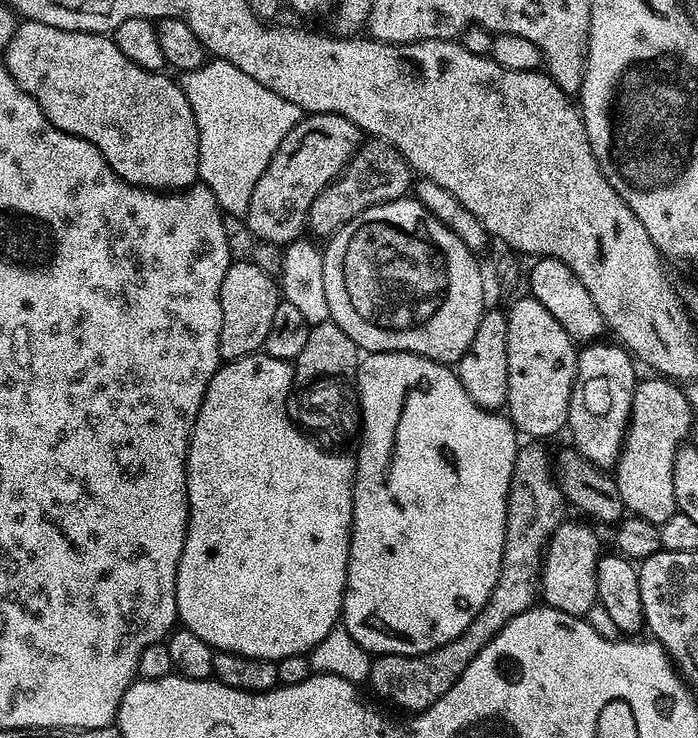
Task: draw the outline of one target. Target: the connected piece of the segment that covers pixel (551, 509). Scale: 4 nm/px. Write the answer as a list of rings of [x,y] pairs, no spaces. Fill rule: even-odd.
[[[539,443],[529,444],[532,444],[529,448],[521,447],[516,453],[516,465],[508,491],[506,546],[502,558],[502,570],[498,576],[498,582],[486,606],[478,614],[478,618],[474,618],[474,622],[470,622],[470,626],[461,636],[446,642],[446,646],[438,646],[438,650],[430,650],[421,656],[376,656],[372,661],[367,683],[372,684],[373,690],[382,699],[389,700],[390,703],[397,704],[400,708],[405,708],[405,713],[424,712],[430,706],[434,706],[434,702],[438,702],[438,698],[442,698],[442,694],[446,694],[446,690],[450,690],[450,686],[454,686],[454,682],[458,682],[458,678],[462,678],[466,666],[470,666],[470,662],[474,662],[476,655],[495,638],[498,630],[502,630],[502,626],[506,626],[506,622],[510,622],[510,618],[522,614],[527,608],[531,608],[537,603],[540,596],[540,565],[544,562],[544,552],[548,549],[548,543],[554,530],[566,519],[566,513],[564,513],[566,501],[564,495],[560,493],[559,486],[556,485],[554,460],[550,452],[548,456],[546,449],[536,445]]]

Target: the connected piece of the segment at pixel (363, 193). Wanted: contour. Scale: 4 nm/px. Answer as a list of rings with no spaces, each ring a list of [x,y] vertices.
[[[383,142],[377,145],[377,148],[369,150],[368,156],[364,150],[357,151],[343,172],[320,191],[318,198],[314,198],[308,211],[306,225],[307,231],[313,232],[311,233],[313,237],[331,238],[338,229],[346,226],[346,222],[350,222],[366,209],[391,200],[402,200],[409,195],[414,184],[412,169],[392,145]]]

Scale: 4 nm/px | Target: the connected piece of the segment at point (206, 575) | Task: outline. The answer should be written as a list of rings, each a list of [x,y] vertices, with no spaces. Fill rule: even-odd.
[[[267,354],[243,356],[221,363],[206,386],[198,418],[192,427],[186,462],[188,487],[188,533],[176,575],[176,614],[179,623],[217,652],[233,652],[250,658],[281,660],[311,652],[331,628],[337,627],[344,610],[348,577],[348,547],[352,537],[352,481],[354,464],[348,456],[325,450],[288,417],[288,398],[294,388],[294,368],[287,360]]]

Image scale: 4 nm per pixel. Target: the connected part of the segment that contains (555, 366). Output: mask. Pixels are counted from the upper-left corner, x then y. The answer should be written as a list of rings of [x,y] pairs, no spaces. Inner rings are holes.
[[[524,294],[521,300],[516,300],[512,304],[512,309],[507,309],[508,318],[508,337],[506,338],[506,364],[508,373],[510,374],[510,382],[508,383],[508,402],[506,405],[506,415],[512,421],[517,433],[524,432],[528,438],[540,438],[536,436],[552,436],[559,428],[563,429],[568,423],[568,411],[570,410],[570,398],[572,397],[572,387],[576,381],[576,353],[578,351],[577,341],[570,338],[570,334],[566,334],[566,330],[562,330],[562,326],[558,322],[558,318],[554,318],[550,314],[550,310],[546,310],[546,306],[542,306],[542,302],[535,300],[530,294]]]

